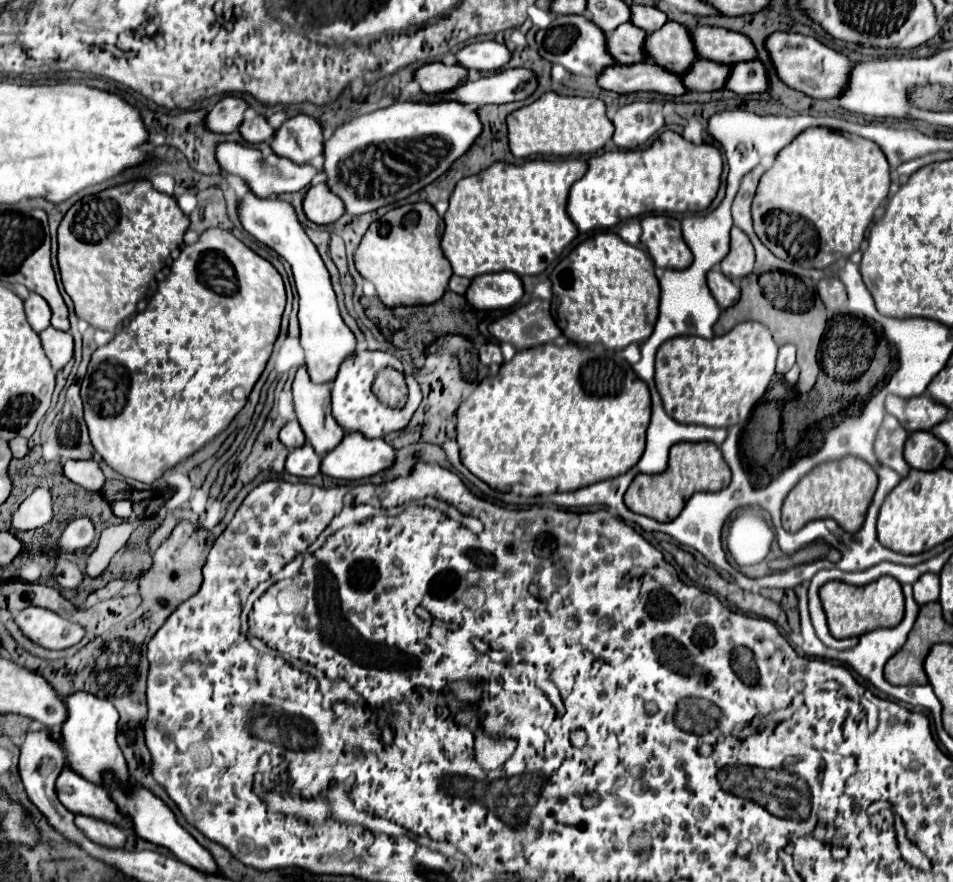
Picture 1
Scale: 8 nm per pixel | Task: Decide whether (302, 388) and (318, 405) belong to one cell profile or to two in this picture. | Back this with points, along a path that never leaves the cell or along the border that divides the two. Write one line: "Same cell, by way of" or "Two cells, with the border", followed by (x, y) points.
Same cell, by way of (309, 399)

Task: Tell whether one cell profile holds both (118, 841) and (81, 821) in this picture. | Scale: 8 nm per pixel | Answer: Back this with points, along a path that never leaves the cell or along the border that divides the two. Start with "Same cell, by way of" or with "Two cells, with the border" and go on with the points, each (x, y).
Same cell, by way of (98, 838)

